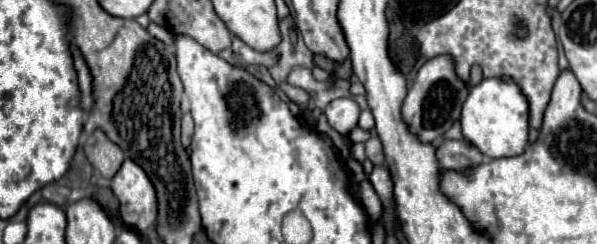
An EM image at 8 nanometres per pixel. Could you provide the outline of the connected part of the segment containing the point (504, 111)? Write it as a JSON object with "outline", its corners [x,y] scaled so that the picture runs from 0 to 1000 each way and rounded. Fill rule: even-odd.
{"outline":[[[809,324],[796,348],[772,455],[772,537],[779,578],[796,594],[812,643],[839,652],[839,643],[863,643],[873,635],[883,602],[883,545],[886,545],[886,430],[883,406],[873,389],[873,365],[856,324]]]}

